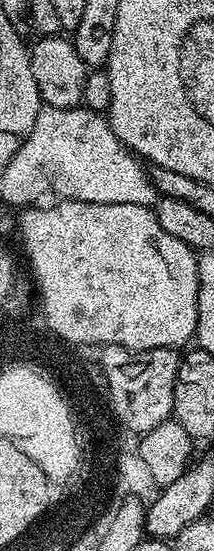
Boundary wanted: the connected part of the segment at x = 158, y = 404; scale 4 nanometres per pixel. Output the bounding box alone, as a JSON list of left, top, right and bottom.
[106,347,180,435]

